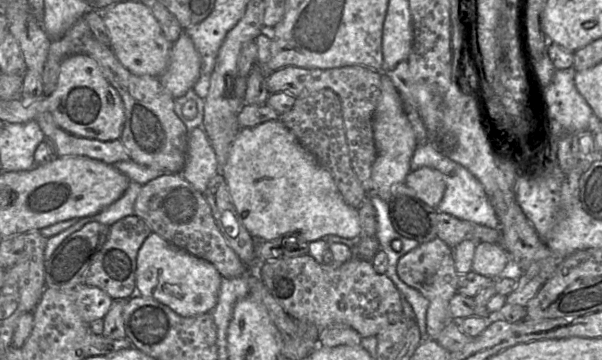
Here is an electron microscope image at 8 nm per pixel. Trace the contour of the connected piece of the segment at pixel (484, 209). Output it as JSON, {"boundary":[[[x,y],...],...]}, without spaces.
{"boundary":[[[428,142],[417,146],[411,158],[411,171],[421,167],[434,168],[445,176],[446,189],[442,200],[436,208],[438,213],[447,213],[459,219],[481,224],[490,228],[500,228],[500,221],[482,184],[466,168],[440,154]]]}

